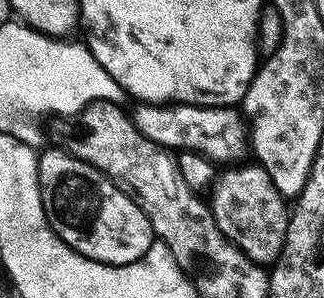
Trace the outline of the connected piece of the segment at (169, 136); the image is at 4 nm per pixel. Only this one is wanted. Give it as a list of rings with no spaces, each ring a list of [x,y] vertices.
[[[141,103],[136,107],[131,113],[133,126],[147,135],[147,139],[170,151],[201,153],[214,163],[237,163],[247,153],[247,122],[236,108],[176,103]]]

